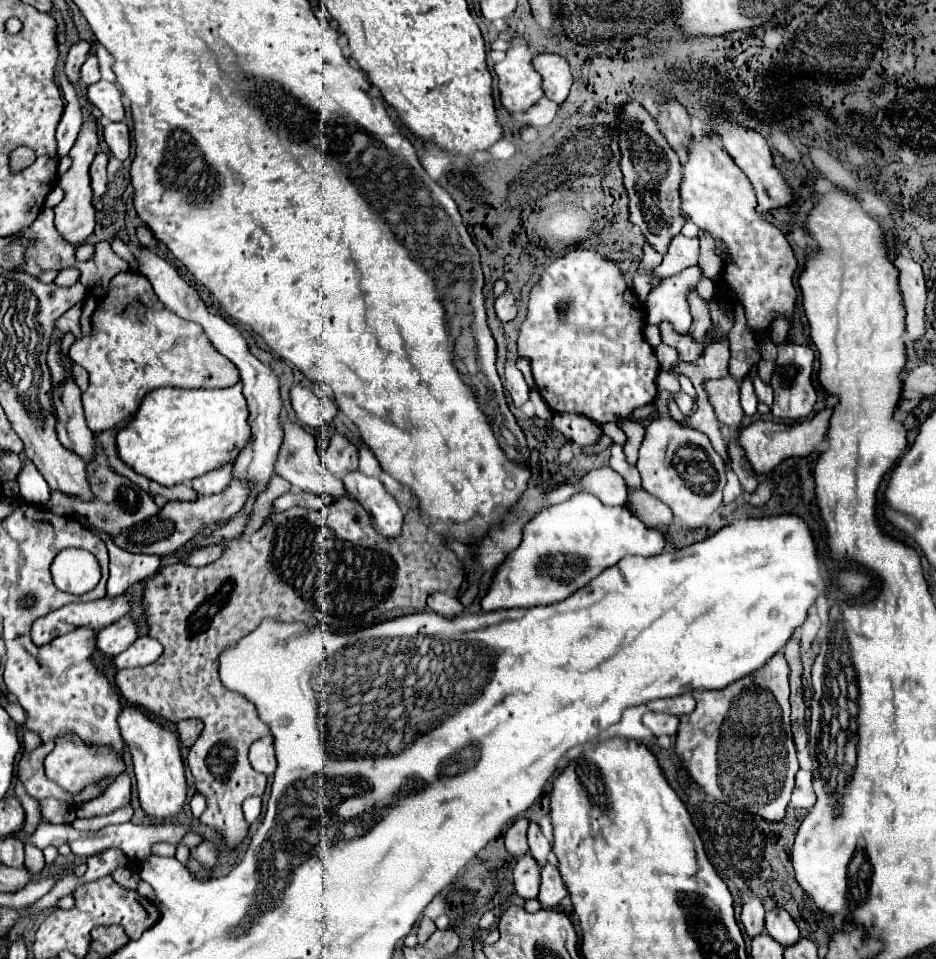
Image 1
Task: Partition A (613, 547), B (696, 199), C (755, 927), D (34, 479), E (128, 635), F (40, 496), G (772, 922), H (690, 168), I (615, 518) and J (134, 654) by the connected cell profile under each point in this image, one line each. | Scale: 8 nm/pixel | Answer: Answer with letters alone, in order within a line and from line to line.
A I
B H
C
D F
E
G
J

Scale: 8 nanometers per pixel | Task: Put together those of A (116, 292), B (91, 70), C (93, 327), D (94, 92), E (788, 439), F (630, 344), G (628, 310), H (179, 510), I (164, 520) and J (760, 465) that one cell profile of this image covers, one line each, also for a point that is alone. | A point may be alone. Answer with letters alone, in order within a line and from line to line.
A C
B
D
E J
F G
H I

